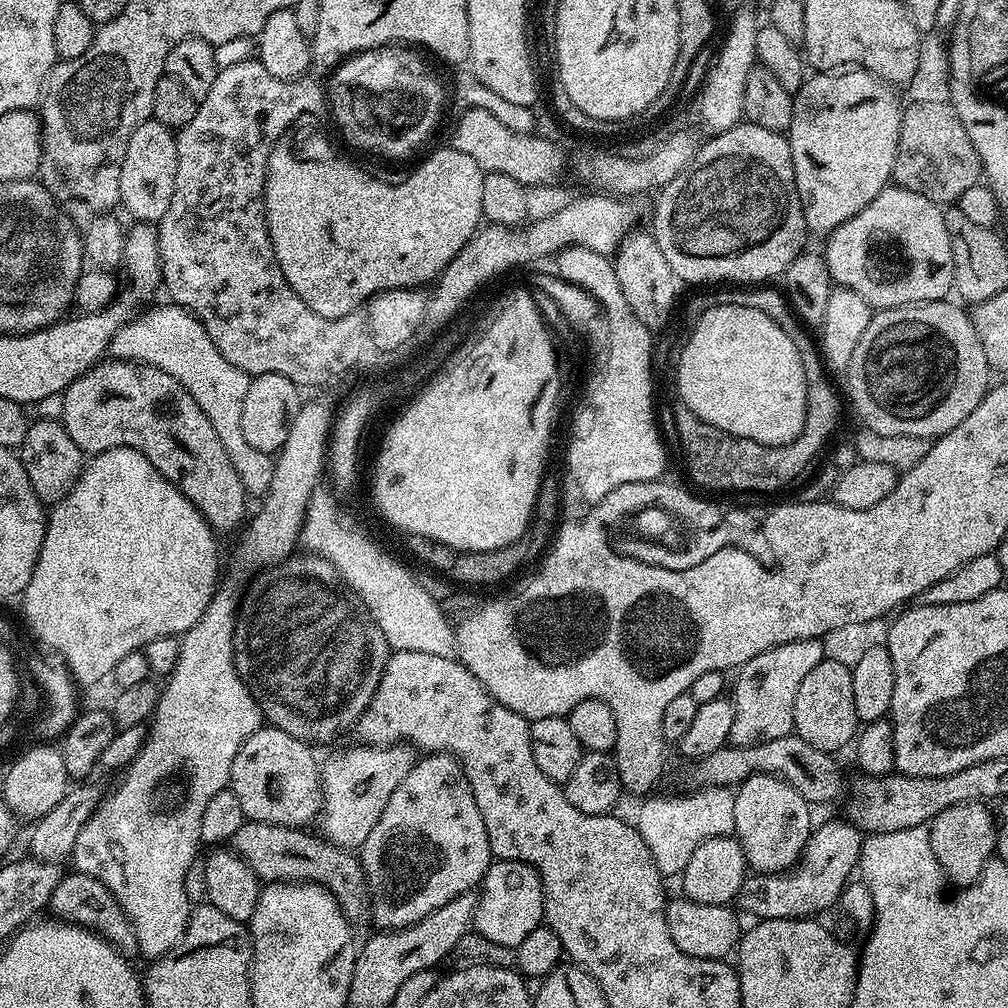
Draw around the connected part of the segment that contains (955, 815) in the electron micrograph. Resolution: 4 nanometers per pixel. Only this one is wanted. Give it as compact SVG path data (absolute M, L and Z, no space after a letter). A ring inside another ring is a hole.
M975 800L958 806L950 806L942 810L930 821L930 850L934 850L934 858L938 858L938 866L942 866L944 876L949 885L967 886L975 884L984 873L984 867L993 859L996 851L996 826L992 812L987 803Z

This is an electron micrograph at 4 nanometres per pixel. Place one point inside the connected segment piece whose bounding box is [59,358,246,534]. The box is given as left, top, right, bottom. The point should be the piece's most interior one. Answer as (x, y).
(117, 403)

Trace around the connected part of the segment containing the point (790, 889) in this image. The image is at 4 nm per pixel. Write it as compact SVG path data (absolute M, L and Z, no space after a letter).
M847 819L828 820L824 825L817 827L809 836L804 851L801 852L799 860L788 869L787 872L766 872L763 874L749 874L744 878L744 885L735 898L737 905L741 904L750 915L756 916L757 921L762 920L799 920L801 918L812 918L816 912L824 912L828 907L835 905L849 881L853 879L860 863L860 851L864 841L860 829L849 824Z

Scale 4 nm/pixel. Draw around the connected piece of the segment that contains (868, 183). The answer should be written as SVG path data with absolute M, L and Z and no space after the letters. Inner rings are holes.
M833 70L830 72L821 72L812 74L805 79L805 82L794 94L792 101L792 121L787 130L788 145L790 146L790 154L794 162L794 178L796 179L796 189L798 190L798 198L802 202L802 210L806 218L806 226L809 233L827 234L832 232L838 226L842 226L842 222L846 222L850 218L854 218L854 214L858 214L858 210L866 210L866 206L870 206L870 202L874 202L874 198L878 198L878 194L883 188L889 187L892 180L892 171L894 170L894 158L898 150L898 138L900 137L900 123L904 117L904 108L900 100L896 97L897 89L891 84L886 84L877 76L863 70Z

